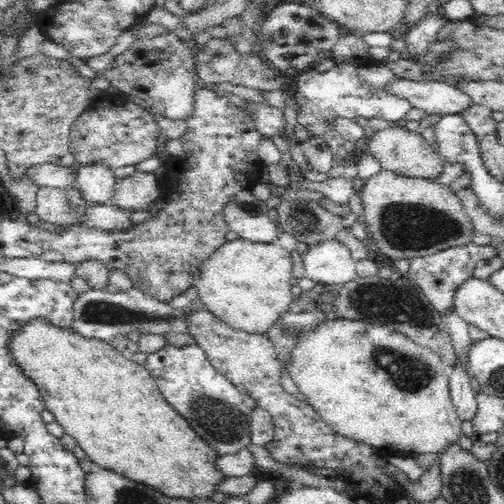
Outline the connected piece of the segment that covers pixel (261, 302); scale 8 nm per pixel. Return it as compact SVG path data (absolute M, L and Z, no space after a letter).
M236 238L226 241L202 264L194 285L204 308L234 329L265 333L289 307L292 298L292 255L278 243Z

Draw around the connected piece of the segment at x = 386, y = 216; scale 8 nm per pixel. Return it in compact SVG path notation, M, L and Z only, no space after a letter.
M386 170L378 172L378 174L372 176L372 178L366 179L365 182L366 184L362 188L357 203L364 206L364 224L366 224L368 227L368 232L370 236L372 236L372 241L374 242L375 248L378 248L379 252L385 255L386 261L387 256L390 256L390 258L412 260L416 258L416 256L430 256L432 254L436 254L436 252L444 250L445 248L470 243L471 232L472 230L474 231L472 221L466 214L460 198L458 198L458 196L456 196L456 194L450 190L448 185L438 184L436 181L426 180L425 178L409 178L408 176L401 176L400 174Z

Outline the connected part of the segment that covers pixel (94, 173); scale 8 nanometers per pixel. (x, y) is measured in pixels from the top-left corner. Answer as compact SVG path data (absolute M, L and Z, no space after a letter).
M100 164L79 168L74 187L82 193L86 206L104 206L112 202L117 182L114 173L115 170Z

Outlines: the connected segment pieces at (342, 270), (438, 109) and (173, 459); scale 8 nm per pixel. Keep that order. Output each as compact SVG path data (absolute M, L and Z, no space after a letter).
M335 238L325 240L322 242L316 242L312 240L307 243L308 248L302 256L304 262L304 269L306 270L305 277L315 283L322 283L328 285L343 285L346 282L352 282L357 278L356 261L352 259L352 253L350 249L340 243Z
M394 77L394 80L383 88L390 94L396 94L406 100L414 108L422 108L427 114L461 114L472 103L470 97L459 88L444 81L414 81Z
M34 319L15 330L8 350L20 370L38 386L46 411L54 415L63 432L72 436L95 467L146 484L170 498L196 502L211 499L218 483L228 477L215 467L218 454L198 438L188 421L170 406L145 365L132 361L129 354L120 352L111 343L86 339L72 328L64 329L46 319Z

